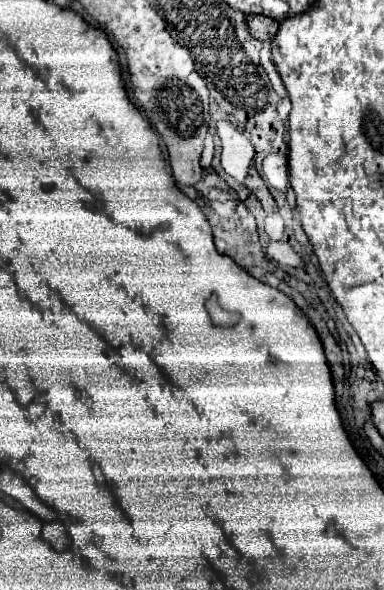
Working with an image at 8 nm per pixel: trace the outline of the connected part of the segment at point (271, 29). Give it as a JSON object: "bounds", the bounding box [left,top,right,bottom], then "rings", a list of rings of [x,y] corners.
{"bounds":[245,16,279,40],"rings":[[[247,16],[245,22],[249,24],[249,32],[257,38],[257,40],[271,40],[271,36],[277,32],[279,22],[269,18],[269,16]]]}

